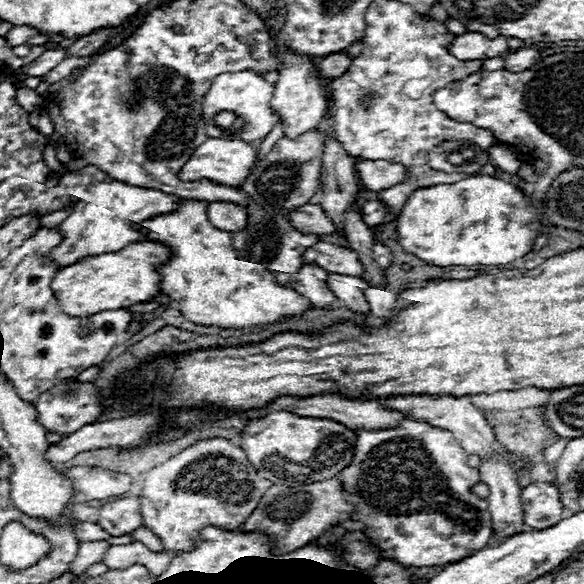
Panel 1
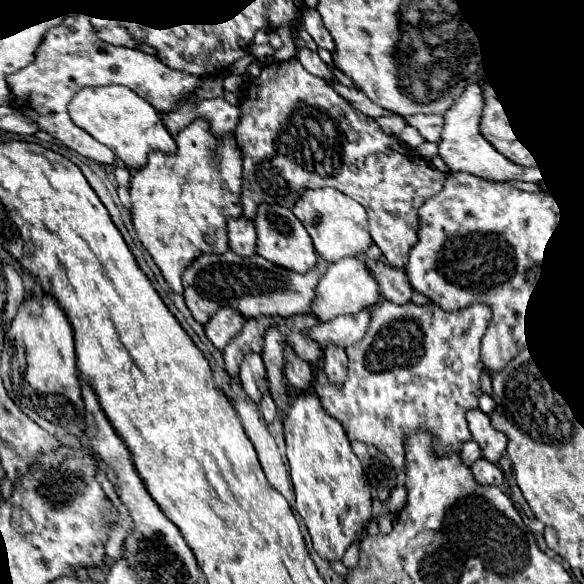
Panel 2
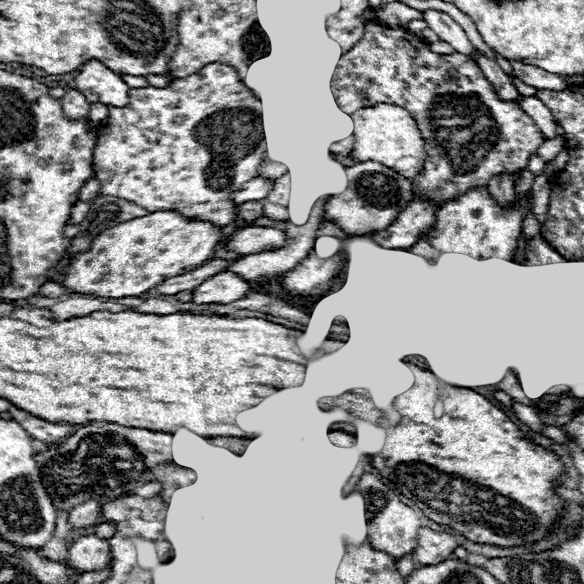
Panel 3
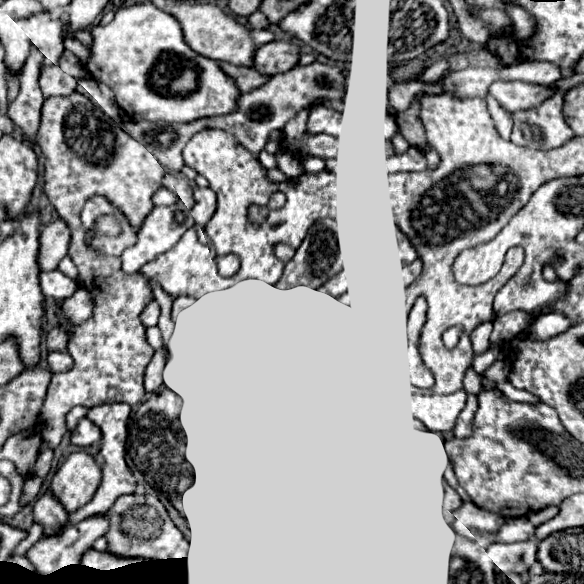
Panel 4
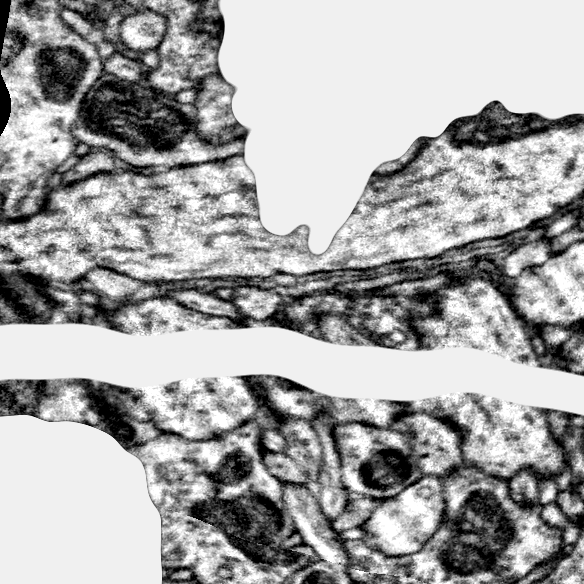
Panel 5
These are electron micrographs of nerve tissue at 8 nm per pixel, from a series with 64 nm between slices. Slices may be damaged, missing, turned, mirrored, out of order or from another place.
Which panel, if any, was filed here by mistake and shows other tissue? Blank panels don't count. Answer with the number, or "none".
4

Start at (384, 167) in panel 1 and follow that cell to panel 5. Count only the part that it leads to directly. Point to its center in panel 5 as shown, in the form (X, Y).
(278, 463)

